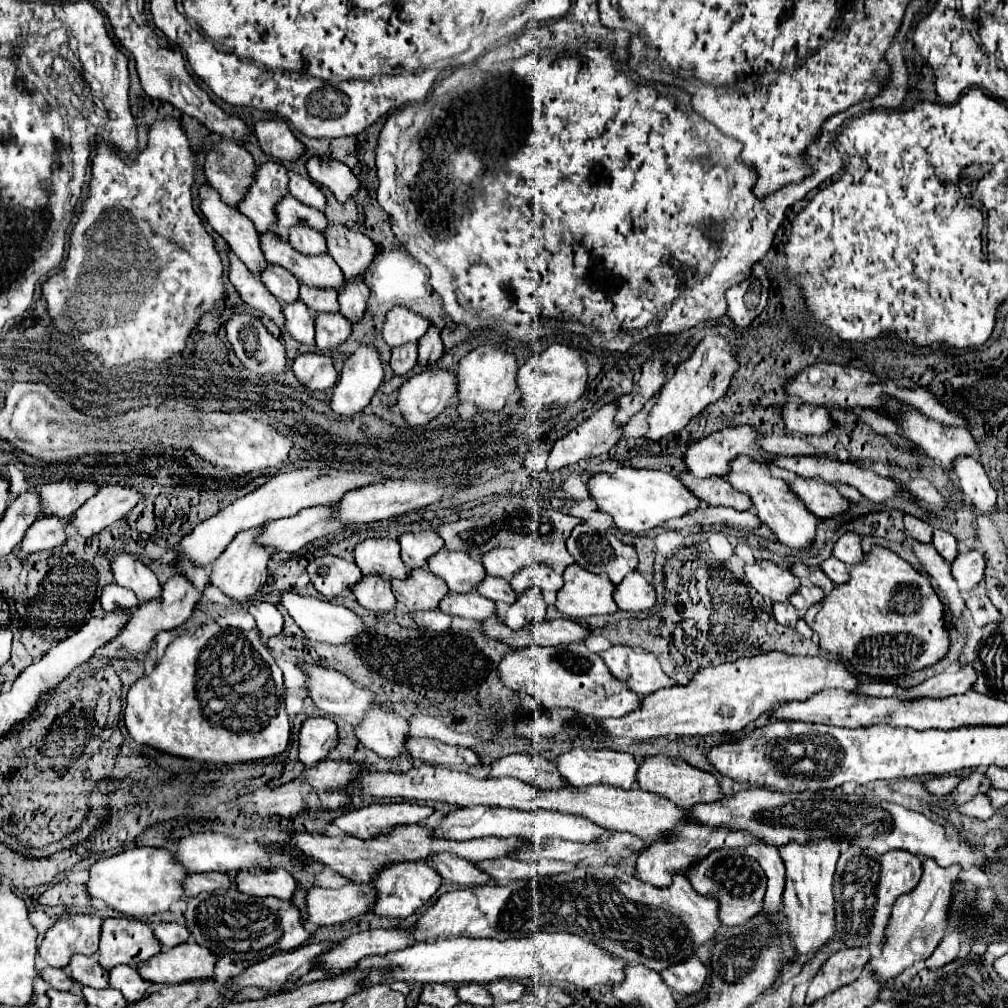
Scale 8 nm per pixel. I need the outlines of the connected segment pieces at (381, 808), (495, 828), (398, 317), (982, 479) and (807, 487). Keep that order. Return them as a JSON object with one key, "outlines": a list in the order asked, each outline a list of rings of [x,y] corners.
{"outlines":[[[[373,804],[367,808],[351,810],[347,814],[341,814],[333,820],[337,828],[341,828],[345,834],[353,834],[357,838],[369,840],[379,834],[387,834],[389,830],[403,826],[403,824],[419,824],[421,820],[429,818],[435,810],[431,806],[419,806],[419,804]]],[[[473,806],[473,808],[459,808],[445,816],[445,820],[435,828],[437,836],[449,836],[451,840],[469,840],[469,838],[483,838],[483,836],[499,836],[511,838],[521,836],[525,840],[539,840],[539,838],[563,838],[571,842],[593,842],[607,834],[605,828],[593,824],[583,816],[553,812],[553,810],[517,810],[517,808],[501,808],[501,806]]],[[[393,308],[387,316],[383,336],[391,348],[397,348],[407,342],[417,344],[419,338],[427,332],[427,328],[429,322],[415,312],[409,312],[409,308]]],[[[975,458],[957,460],[955,474],[959,476],[959,486],[963,494],[971,500],[979,512],[997,512],[997,492],[991,486],[983,466]]],[[[797,478],[791,484],[793,492],[801,496],[801,500],[807,504],[809,512],[813,512],[817,518],[833,518],[849,510],[851,502],[837,492],[835,486],[819,482],[819,480],[807,480]]]]}

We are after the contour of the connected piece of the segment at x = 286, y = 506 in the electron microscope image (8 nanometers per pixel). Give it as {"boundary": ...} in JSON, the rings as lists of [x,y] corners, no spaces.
{"boundary":[[[293,470],[293,472],[277,472],[273,474],[263,486],[253,490],[251,494],[235,500],[225,510],[217,512],[209,520],[197,524],[191,534],[187,534],[173,550],[173,564],[177,566],[181,560],[189,560],[193,566],[209,566],[221,550],[239,534],[241,530],[261,528],[271,520],[285,518],[297,514],[301,508],[307,506],[321,506],[329,504],[329,500],[337,500],[341,492],[349,492],[349,488],[361,488],[365,484],[381,482],[383,476],[379,472],[347,472],[347,470]]]}

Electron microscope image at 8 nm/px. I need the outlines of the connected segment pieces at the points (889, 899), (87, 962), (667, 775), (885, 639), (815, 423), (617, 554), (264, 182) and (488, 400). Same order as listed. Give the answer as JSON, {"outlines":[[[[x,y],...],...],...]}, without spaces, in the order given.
{"outlines":[[[[849,846],[845,854],[839,856],[837,872],[833,880],[833,892],[835,892],[835,932],[837,938],[847,948],[863,948],[871,944],[881,944],[885,940],[885,926],[891,916],[891,906],[901,894],[909,894],[921,878],[921,862],[917,856],[909,856],[909,852],[885,852],[881,856],[867,850],[859,850],[857,846]]],[[[76,954],[69,962],[67,972],[69,972],[69,976],[73,976],[73,980],[77,980],[83,986],[91,988],[109,986],[109,972],[105,968],[101,968],[101,964],[97,962],[95,956]]],[[[647,756],[643,760],[643,764],[637,770],[637,784],[641,790],[659,794],[671,802],[675,802],[679,808],[691,808],[695,804],[703,804],[703,802],[715,802],[721,798],[721,790],[719,784],[715,780],[715,776],[689,766],[685,760],[681,758],[667,758],[667,756]]],[[[873,546],[861,564],[851,566],[851,580],[835,588],[821,604],[809,608],[805,622],[819,634],[821,650],[841,656],[859,674],[883,680],[893,680],[915,670],[931,668],[947,656],[951,644],[943,604],[931,582],[921,576],[909,562],[881,546]]],[[[787,402],[781,410],[787,430],[801,432],[809,436],[823,436],[833,430],[833,420],[825,408],[813,408],[809,404]]],[[[579,524],[571,532],[567,550],[581,568],[595,574],[605,572],[613,584],[619,584],[639,562],[633,546],[619,542],[609,532],[595,532],[587,524]]],[[[267,162],[257,168],[253,188],[249,188],[245,200],[239,204],[239,210],[255,224],[257,232],[279,234],[275,226],[277,224],[275,208],[289,192],[287,182],[289,182],[287,170],[279,162]]],[[[479,346],[471,350],[465,358],[459,360],[457,374],[457,404],[471,404],[479,412],[499,412],[507,400],[515,394],[515,374],[517,374],[517,360],[515,356],[501,352],[493,346]]]]}

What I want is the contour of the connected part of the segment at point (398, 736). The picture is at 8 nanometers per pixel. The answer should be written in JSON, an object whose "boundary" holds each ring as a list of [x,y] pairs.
{"boundary":[[[373,706],[355,726],[355,736],[379,756],[395,758],[401,754],[403,740],[409,736],[407,720],[389,706]]]}

